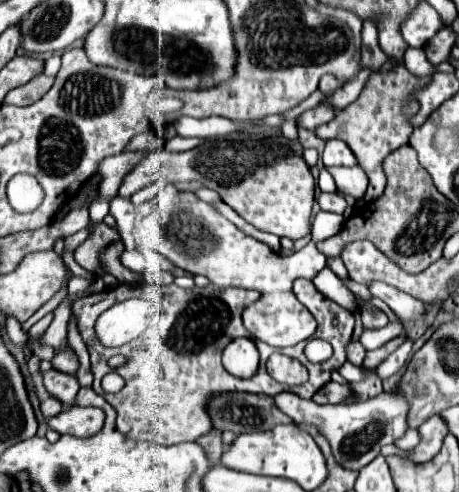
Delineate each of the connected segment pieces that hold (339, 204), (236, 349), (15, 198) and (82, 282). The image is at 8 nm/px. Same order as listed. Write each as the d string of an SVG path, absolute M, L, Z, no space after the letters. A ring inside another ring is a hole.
M338 191L320 193L318 195L318 203L320 203L320 209L332 211L332 213L344 213L344 209L346 209L346 201L344 201L344 197Z
M238 337L228 343L222 353L222 365L234 377L252 377L259 367L259 352L256 343L248 337Z
M14 175L8 183L8 199L16 211L30 213L42 203L44 191L32 175Z
M72 276L68 282L68 296L77 295L85 291L90 285L91 281L77 276Z

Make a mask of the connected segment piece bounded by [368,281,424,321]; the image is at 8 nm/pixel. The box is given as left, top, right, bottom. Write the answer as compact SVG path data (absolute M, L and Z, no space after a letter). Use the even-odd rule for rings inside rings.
M370 281L368 283L368 291L372 293L372 297L382 299L400 321L410 321L416 319L424 313L424 303L414 299L412 295L404 293L404 291L396 291L396 287L390 287L382 281Z

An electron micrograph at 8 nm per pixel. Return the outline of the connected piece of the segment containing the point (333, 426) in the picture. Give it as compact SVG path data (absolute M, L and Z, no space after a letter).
M290 391L280 393L274 399L276 399L276 407L288 417L292 417L294 423L316 427L320 435L328 439L336 463L352 471L360 471L374 457L380 455L380 449L384 445L394 443L408 429L406 425L408 403L396 391L380 393L378 397L372 397L366 401L342 403L342 405L318 405L312 399L300 399L296 393L290 393Z

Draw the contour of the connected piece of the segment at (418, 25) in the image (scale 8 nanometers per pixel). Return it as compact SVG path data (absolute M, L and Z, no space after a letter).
M422 3L418 9L410 13L406 23L402 25L402 35L406 41L414 41L414 47L422 47L430 41L430 35L436 35L442 27L440 15L426 3Z

